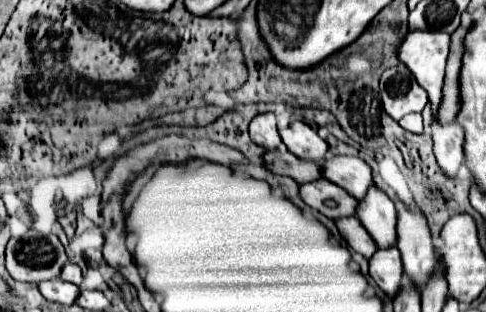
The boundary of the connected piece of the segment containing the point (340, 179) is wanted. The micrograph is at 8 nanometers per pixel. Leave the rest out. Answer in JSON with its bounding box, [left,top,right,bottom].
[324,156,374,200]

